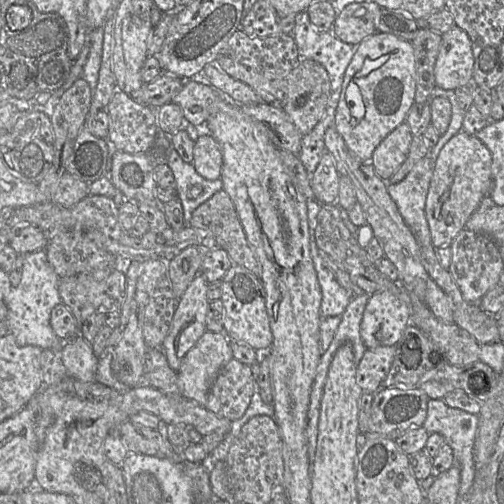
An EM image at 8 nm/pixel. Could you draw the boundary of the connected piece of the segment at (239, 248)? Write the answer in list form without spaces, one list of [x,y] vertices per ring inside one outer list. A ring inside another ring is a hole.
[[[224,189],[216,192],[211,198],[200,204],[194,210],[188,225],[193,228],[210,230],[215,236],[217,245],[228,252],[234,264],[246,267],[261,278],[263,267],[253,246],[247,239],[234,203]]]

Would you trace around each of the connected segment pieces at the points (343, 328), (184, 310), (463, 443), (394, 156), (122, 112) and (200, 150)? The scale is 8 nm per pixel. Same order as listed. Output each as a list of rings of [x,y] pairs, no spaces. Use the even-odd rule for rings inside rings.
[[[362,293],[351,298],[341,315],[342,320],[334,336],[334,340],[339,342],[339,346],[346,342],[352,345],[357,365],[367,349],[361,336],[361,322],[369,297],[370,295],[367,293]]]
[[[201,272],[178,299],[170,331],[162,344],[168,363],[176,372],[188,351],[207,331],[208,286]]]
[[[430,398],[423,427],[429,433],[439,433],[453,449],[460,467],[460,496],[469,493],[475,481],[474,446],[480,416],[449,406],[444,398]]]
[[[407,122],[400,124],[377,146],[372,165],[382,179],[390,179],[407,159],[413,134]]]
[[[117,89],[106,108],[109,115],[108,139],[119,151],[148,153],[158,132],[157,109],[140,104]]]
[[[203,134],[195,140],[192,164],[197,173],[205,179],[216,180],[221,178],[222,147],[211,134]]]

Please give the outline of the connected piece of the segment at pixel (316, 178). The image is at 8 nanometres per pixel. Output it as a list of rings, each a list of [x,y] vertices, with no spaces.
[[[326,151],[310,176],[310,186],[316,199],[321,204],[335,204],[339,194],[341,175],[337,170],[335,159]]]

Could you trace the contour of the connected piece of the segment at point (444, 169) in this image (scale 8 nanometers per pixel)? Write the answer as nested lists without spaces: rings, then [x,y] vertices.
[[[464,130],[440,150],[426,198],[425,214],[435,248],[451,245],[493,185],[492,155],[476,135]]]

